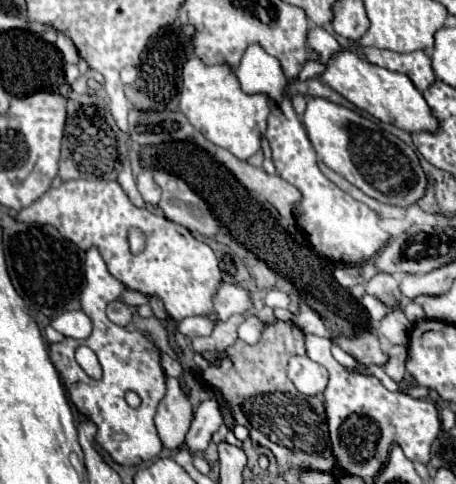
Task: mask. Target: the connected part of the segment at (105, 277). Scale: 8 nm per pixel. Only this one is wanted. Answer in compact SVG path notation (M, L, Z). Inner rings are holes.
M96 249L86 251L86 287L80 293L80 307L92 321L92 335L84 341L78 339L62 339L60 343L50 343L50 359L54 367L58 369L60 377L64 379L64 385L70 393L72 403L76 409L96 425L96 443L112 457L118 465L140 465L144 461L154 459L162 451L162 441L154 427L154 413L158 403L166 397L166 373L160 365L162 351L142 333L134 331L128 333L126 329L114 325L106 317L106 305L108 301L116 301L124 291L124 285L116 281L102 261L100 253ZM86 345L90 347L102 367L102 379L90 379L80 365L74 359L76 347ZM126 391L136 391L142 399L142 405L138 409L128 407L124 401Z

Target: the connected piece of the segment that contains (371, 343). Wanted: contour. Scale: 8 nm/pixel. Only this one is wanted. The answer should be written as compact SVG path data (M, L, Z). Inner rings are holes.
M362 333L352 339L348 337L334 337L334 343L340 345L344 351L352 353L360 363L386 363L386 353L378 347L378 339L374 333Z

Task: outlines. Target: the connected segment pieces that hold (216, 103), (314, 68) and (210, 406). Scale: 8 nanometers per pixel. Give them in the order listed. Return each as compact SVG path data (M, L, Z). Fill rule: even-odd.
M188 57L182 65L180 111L206 139L246 161L262 147L262 137L268 127L270 103L264 93L244 93L238 77L226 65L206 67L200 59Z
M307 61L298 75L300 80L319 79L320 75L325 71L326 66L318 61Z
M216 397L202 401L200 407L194 411L192 427L186 435L186 445L190 447L190 451L204 451L212 439L212 433L216 433L222 423L224 419Z

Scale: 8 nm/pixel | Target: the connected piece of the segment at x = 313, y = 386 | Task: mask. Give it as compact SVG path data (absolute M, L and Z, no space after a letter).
M292 357L288 365L288 379L302 395L322 395L328 383L328 371L308 357Z

